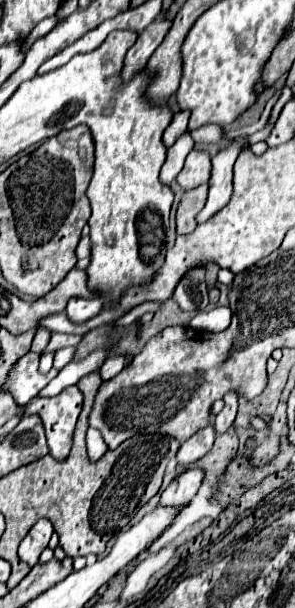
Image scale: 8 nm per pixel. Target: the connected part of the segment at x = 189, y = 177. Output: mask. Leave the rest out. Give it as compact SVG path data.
M193 149L187 155L183 171L177 175L177 183L187 191L201 183L209 181L209 169L211 169L211 155L203 149Z

